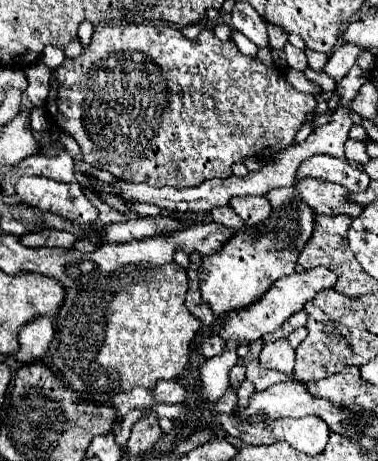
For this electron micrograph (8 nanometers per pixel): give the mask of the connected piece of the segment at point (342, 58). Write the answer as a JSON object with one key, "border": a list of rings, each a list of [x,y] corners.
{"border":[[[342,44],[342,46],[338,46],[338,48],[332,52],[330,60],[326,62],[324,72],[326,72],[332,80],[340,82],[340,80],[348,74],[348,70],[356,64],[356,58],[358,58],[360,52],[362,52],[362,48],[358,48],[356,44]]]}

